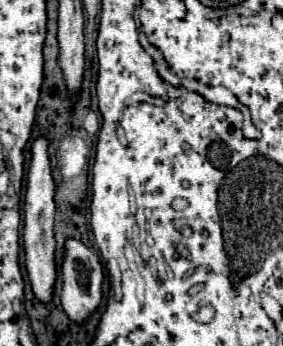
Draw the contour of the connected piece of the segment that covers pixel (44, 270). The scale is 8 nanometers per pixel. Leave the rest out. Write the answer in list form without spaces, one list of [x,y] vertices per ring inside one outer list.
[[[44,138],[34,140],[32,144],[32,162],[28,168],[26,196],[24,196],[24,252],[26,252],[26,270],[30,276],[30,284],[34,296],[42,304],[52,302],[54,282],[56,282],[56,262],[54,262],[54,180],[50,174],[50,158],[48,158],[48,142]]]

